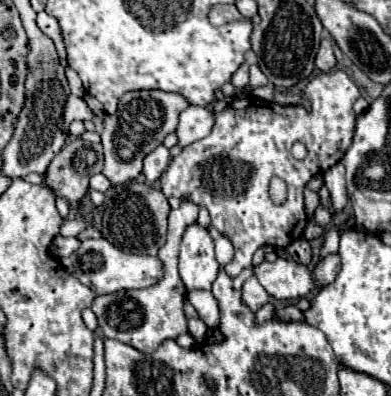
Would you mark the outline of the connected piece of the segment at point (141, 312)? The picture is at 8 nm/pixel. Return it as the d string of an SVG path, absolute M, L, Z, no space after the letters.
M185 201L177 209L171 209L168 216L167 243L157 253L157 259L163 265L163 277L155 285L145 289L127 289L109 295L97 295L93 299L91 309L97 315L103 337L127 343L141 353L153 353L165 339L177 339L181 333L187 333L187 317L183 313L187 289L177 273L177 247L181 243L181 231L185 231L189 223L197 221L197 213L199 205L193 201Z

